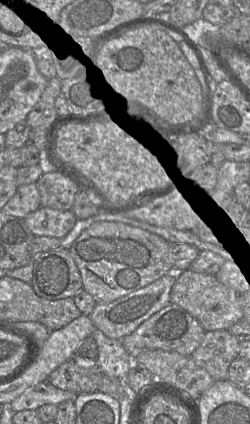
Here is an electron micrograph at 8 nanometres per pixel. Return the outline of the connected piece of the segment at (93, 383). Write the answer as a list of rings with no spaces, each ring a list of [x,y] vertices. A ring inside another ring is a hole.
[[[70,359],[61,364],[50,374],[48,382],[61,390],[71,391],[79,394],[91,394],[99,391],[101,387],[105,385],[106,379],[106,375],[97,365],[97,359],[95,366],[89,366],[88,368],[80,367],[72,359]]]

